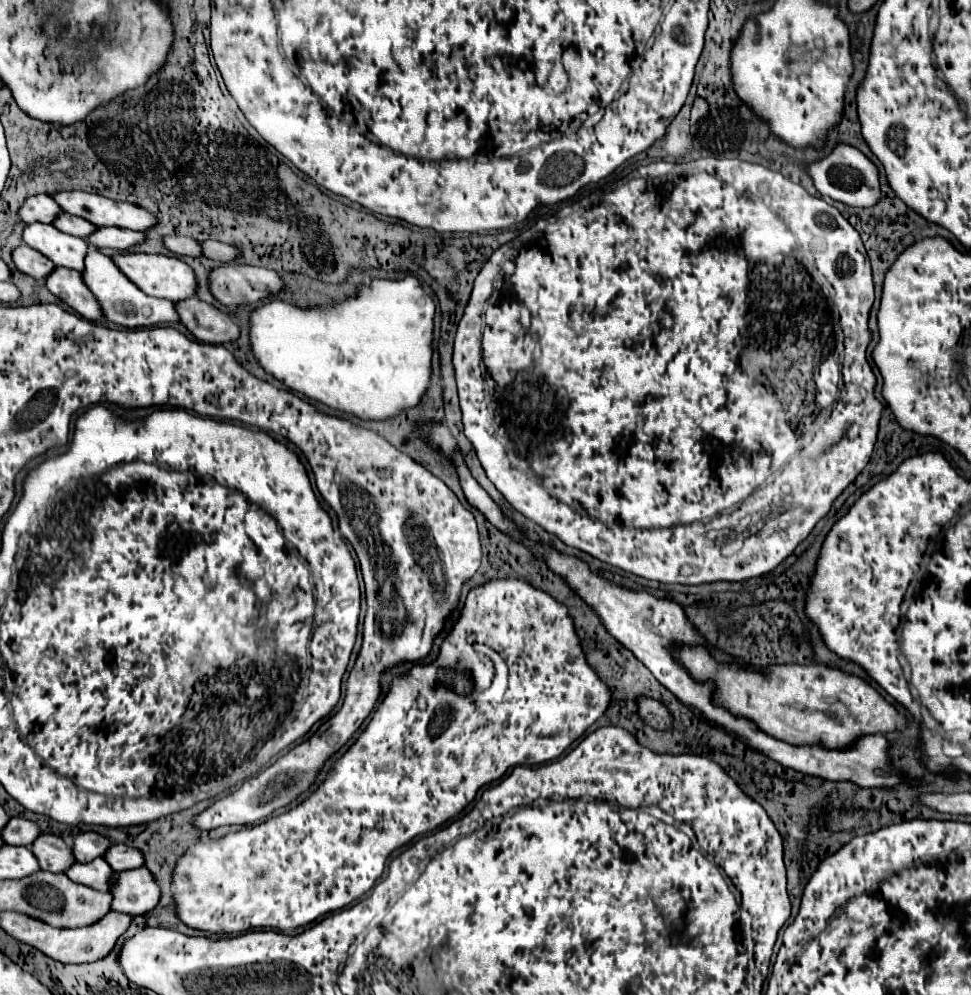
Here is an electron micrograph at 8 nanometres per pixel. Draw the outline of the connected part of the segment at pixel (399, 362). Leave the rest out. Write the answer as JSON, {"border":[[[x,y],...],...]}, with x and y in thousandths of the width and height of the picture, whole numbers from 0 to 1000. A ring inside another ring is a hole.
{"border":[[[426,276],[416,280],[386,279],[381,287],[367,288],[363,296],[332,309],[307,309],[282,298],[257,313],[257,351],[268,369],[297,391],[340,411],[363,415],[373,423],[398,423],[424,411],[441,395],[445,383],[447,315],[445,292]]]}

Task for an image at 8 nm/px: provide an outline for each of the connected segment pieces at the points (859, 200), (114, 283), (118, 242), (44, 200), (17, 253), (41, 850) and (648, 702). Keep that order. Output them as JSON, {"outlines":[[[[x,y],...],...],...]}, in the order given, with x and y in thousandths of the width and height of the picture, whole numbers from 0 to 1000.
{"outlines":[[[[863,144],[853,156],[849,156],[836,164],[830,164],[826,168],[834,176],[840,192],[859,202],[865,202],[875,208],[898,208],[906,200],[904,170],[888,152],[884,152],[877,146]]],[[[91,252],[87,272],[84,272],[84,282],[95,292],[95,296],[101,298],[105,317],[115,325],[122,325],[132,331],[142,331],[142,329],[157,329],[157,327],[183,323],[183,315],[179,313],[177,303],[148,296],[128,274],[122,272],[122,268],[115,264],[115,260],[103,252]]],[[[101,228],[101,232],[97,232],[97,236],[89,238],[89,244],[93,244],[93,250],[119,250],[119,252],[128,252],[132,248],[136,248],[138,244],[146,242],[146,234],[144,232],[134,232],[134,230],[126,230],[126,228]]],[[[35,196],[23,204],[19,218],[23,220],[23,224],[54,224],[60,214],[64,214],[64,210],[49,196]]],[[[19,246],[12,252],[12,262],[19,272],[23,272],[39,282],[43,282],[56,270],[56,264],[51,260],[47,260],[43,254],[39,254],[27,246]]],[[[43,837],[39,839],[39,843],[35,843],[31,855],[35,857],[35,861],[41,867],[41,873],[51,873],[54,877],[64,877],[66,873],[70,873],[76,867],[72,849],[54,837]]],[[[657,703],[657,711],[659,711],[659,719],[661,723],[671,729],[674,733],[688,733],[692,729],[692,719],[688,717],[688,713],[674,703]]]]}

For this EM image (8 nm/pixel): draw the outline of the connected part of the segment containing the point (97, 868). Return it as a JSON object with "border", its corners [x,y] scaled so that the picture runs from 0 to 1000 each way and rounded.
{"border":[[[97,863],[93,867],[76,867],[76,871],[72,871],[72,875],[66,877],[78,887],[91,889],[99,895],[111,895],[111,881],[115,879],[115,873],[107,863]]]}

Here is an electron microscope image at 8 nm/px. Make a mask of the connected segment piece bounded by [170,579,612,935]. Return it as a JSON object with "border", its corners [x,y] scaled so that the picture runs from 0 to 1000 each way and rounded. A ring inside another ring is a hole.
{"border":[[[507,582],[507,584],[501,584],[498,588],[492,588],[492,590],[484,592],[484,596],[480,600],[480,608],[474,612],[472,620],[468,622],[465,634],[461,636],[457,648],[453,650],[451,662],[445,668],[433,668],[433,666],[428,666],[420,676],[404,682],[398,701],[387,711],[387,715],[385,715],[381,727],[377,729],[377,733],[358,751],[358,755],[344,767],[344,771],[340,773],[340,777],[334,783],[334,787],[319,801],[315,801],[315,805],[311,805],[309,809],[305,809],[303,813],[299,813],[299,815],[295,815],[290,819],[278,821],[276,825],[272,825],[268,829],[251,831],[247,835],[235,837],[235,839],[231,839],[225,845],[222,843],[206,845],[202,849],[198,849],[192,855],[192,859],[187,859],[187,863],[183,863],[183,867],[179,869],[179,875],[177,875],[177,891],[175,891],[177,902],[179,902],[179,916],[181,916],[183,924],[192,932],[202,934],[202,936],[212,936],[216,940],[229,940],[229,938],[231,940],[245,940],[245,938],[253,938],[253,936],[260,936],[260,934],[276,934],[276,932],[278,934],[286,934],[288,938],[299,938],[303,934],[307,934],[307,932],[313,932],[317,928],[323,928],[332,920],[350,916],[352,912],[358,912],[360,908],[365,908],[367,904],[371,904],[375,897],[379,897],[385,891],[385,887],[387,887],[387,883],[391,883],[391,879],[393,879],[393,875],[398,871],[398,863],[404,859],[404,855],[416,851],[418,847],[422,847],[430,839],[437,839],[437,837],[447,835],[449,831],[457,829],[461,823],[474,819],[478,815],[478,811],[488,805],[490,795],[496,789],[503,789],[507,785],[517,783],[523,773],[527,773],[531,769],[538,769],[538,767],[556,769],[556,767],[562,767],[566,763],[575,763],[593,743],[597,743],[604,737],[604,733],[608,729],[612,729],[618,721],[622,721],[624,713],[628,711],[628,705],[630,705],[630,694],[616,680],[616,676],[606,668],[604,658],[601,658],[601,652],[599,652],[599,646],[597,646],[597,640],[593,638],[591,626],[587,622],[587,616],[583,614],[583,610],[579,610],[579,606],[575,606],[568,598],[562,598],[562,594],[550,592],[550,588],[546,588],[546,586],[538,584],[538,582]],[[463,640],[474,640],[474,644],[468,644],[465,646]],[[488,646],[505,648],[513,656],[509,653],[506,655],[505,651],[499,658],[498,656],[492,656],[486,650]],[[447,672],[472,674],[472,676],[480,676],[480,678],[484,674],[484,680],[488,684],[488,694],[484,698],[472,698],[470,694],[465,694],[461,688],[457,688],[457,684],[453,684],[445,676]],[[507,682],[508,684],[510,682],[511,684],[523,685],[523,692],[521,692],[517,705],[515,707],[511,707],[511,705],[492,705],[490,696],[503,692],[505,686],[507,686]],[[430,698],[435,698],[437,703],[432,702],[429,704],[430,709],[428,709],[428,701]]]}

